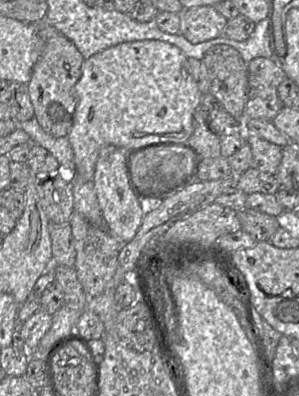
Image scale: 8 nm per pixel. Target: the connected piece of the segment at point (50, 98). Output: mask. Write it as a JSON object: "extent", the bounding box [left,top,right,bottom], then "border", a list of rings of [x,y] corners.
{"extent":[28,23,84,137],"border":[[[39,23],[43,50],[35,63],[28,82],[28,91],[34,108],[34,117],[49,135],[67,137],[76,110],[75,85],[81,77],[84,58],[76,46],[49,23]]]}

